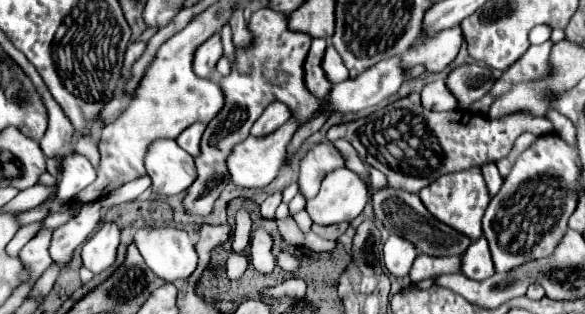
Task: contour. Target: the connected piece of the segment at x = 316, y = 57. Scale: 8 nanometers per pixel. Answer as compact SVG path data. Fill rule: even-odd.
M312 39L312 47L306 59L306 87L308 91L312 91L312 95L316 95L318 99L324 99L332 85L322 69L322 57L324 57L324 49L326 49L326 41L324 39Z

